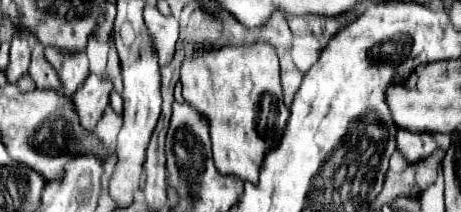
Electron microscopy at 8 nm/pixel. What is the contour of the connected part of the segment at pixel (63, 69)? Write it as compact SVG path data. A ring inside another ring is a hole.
M46 47L44 53L62 79L64 85L62 93L72 95L88 77L86 53L74 53L74 57L70 57L70 53L64 53L62 49L50 49L50 47Z

